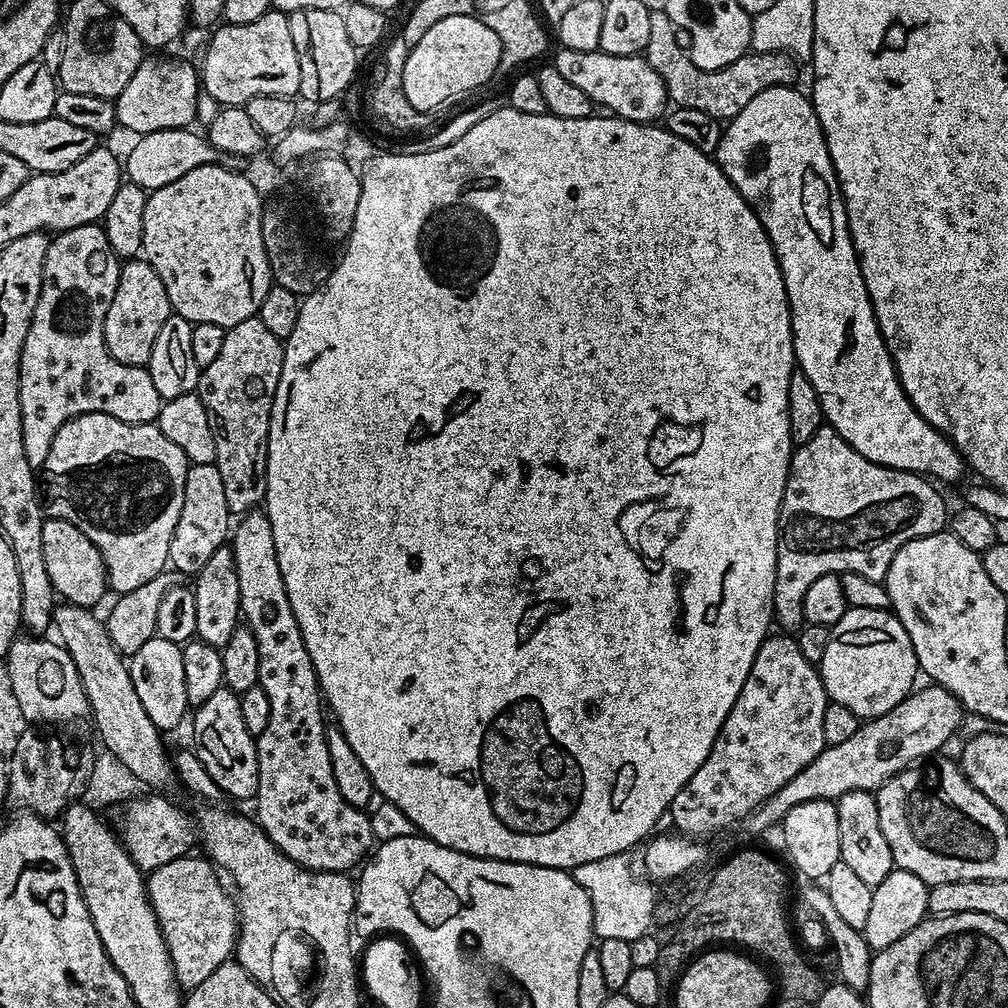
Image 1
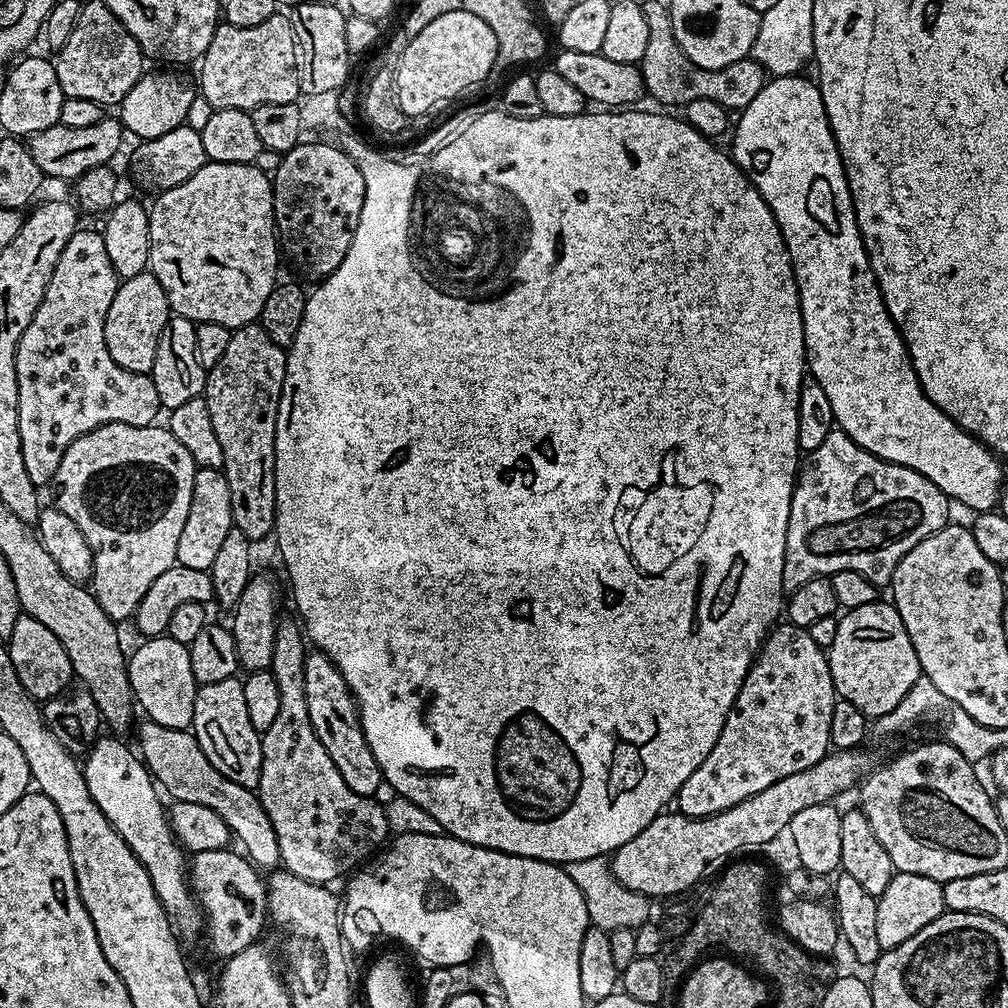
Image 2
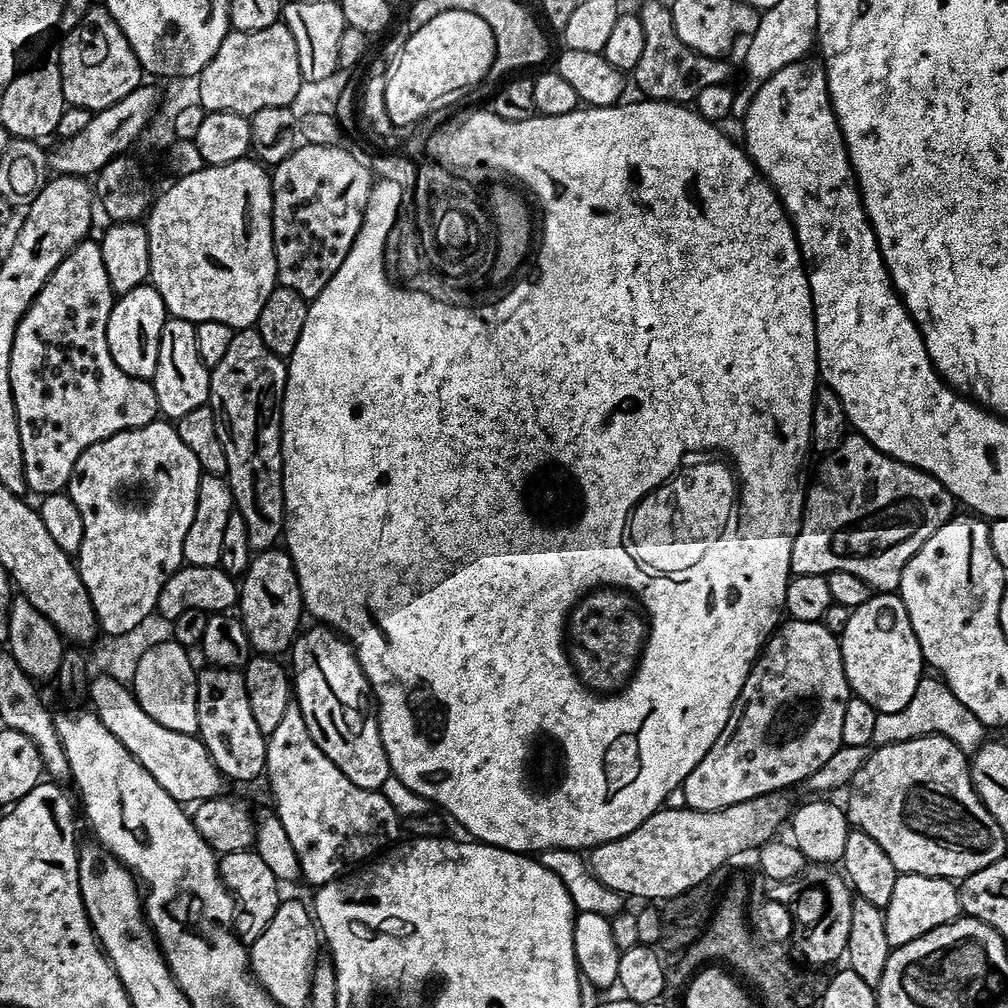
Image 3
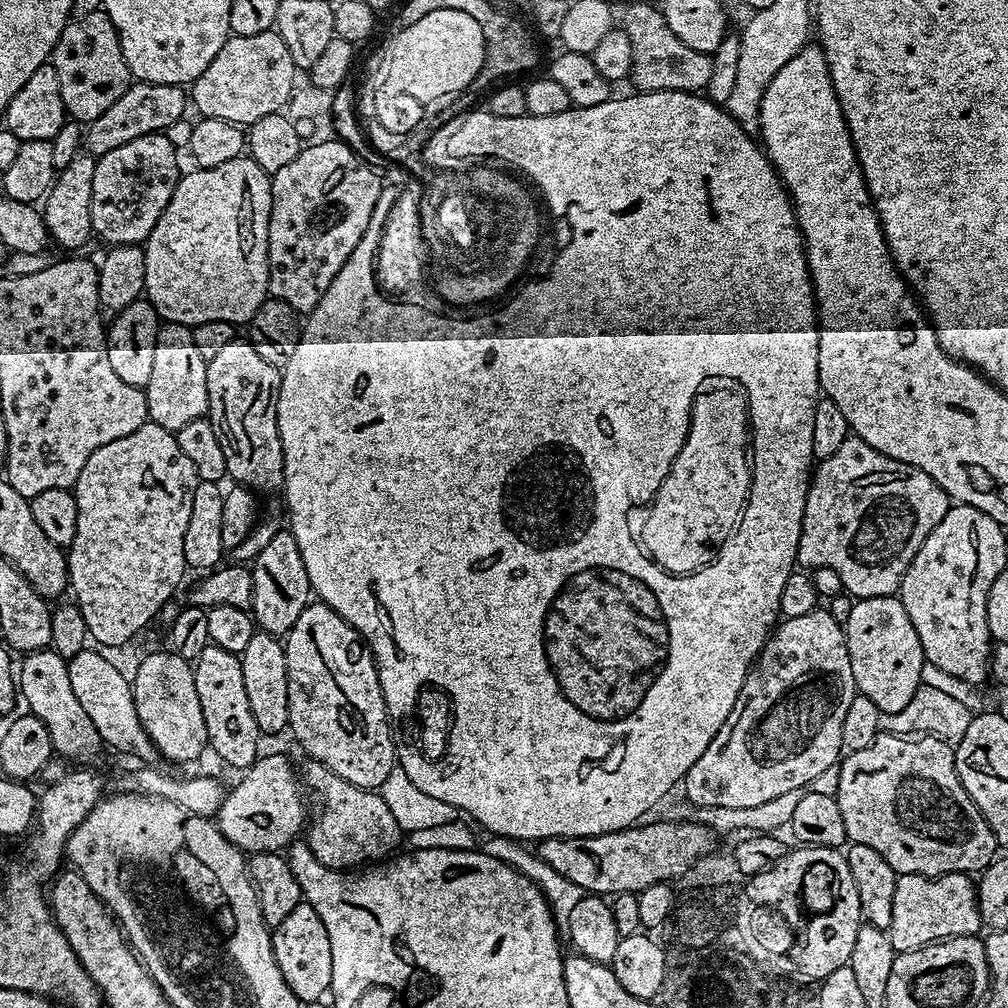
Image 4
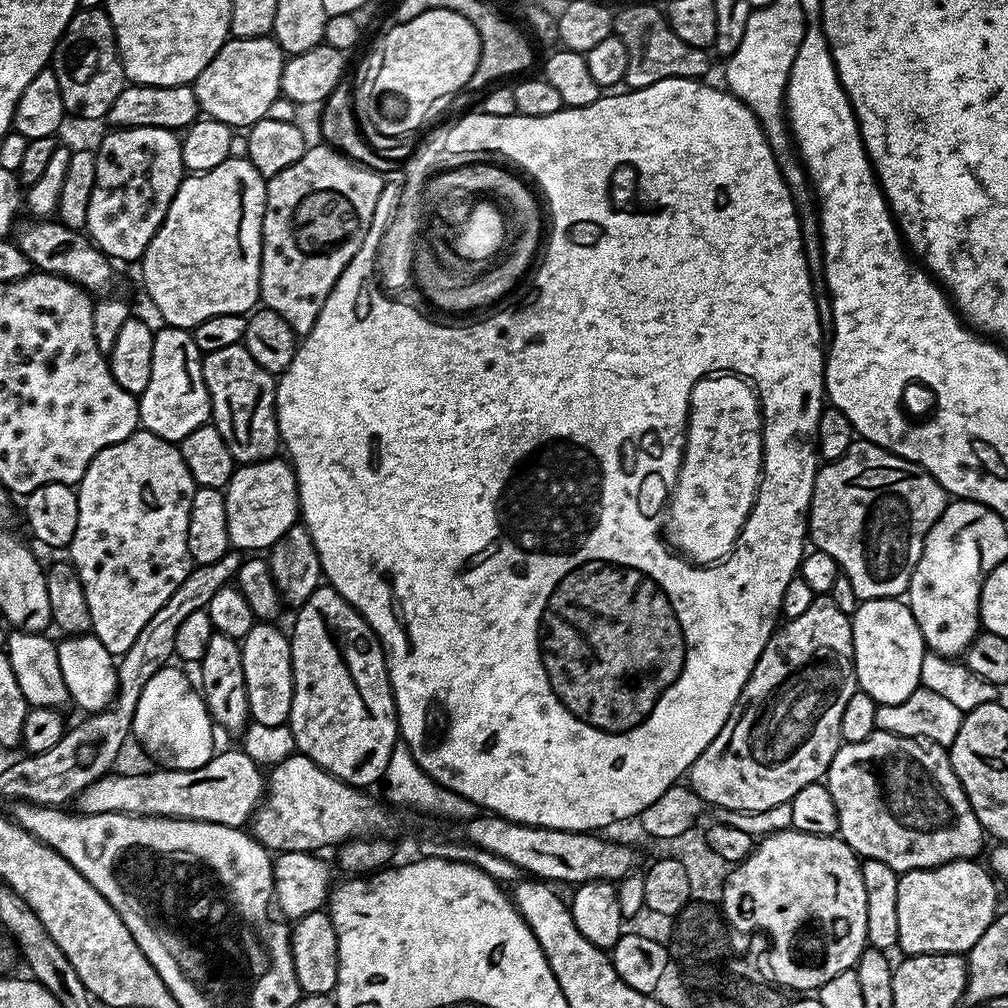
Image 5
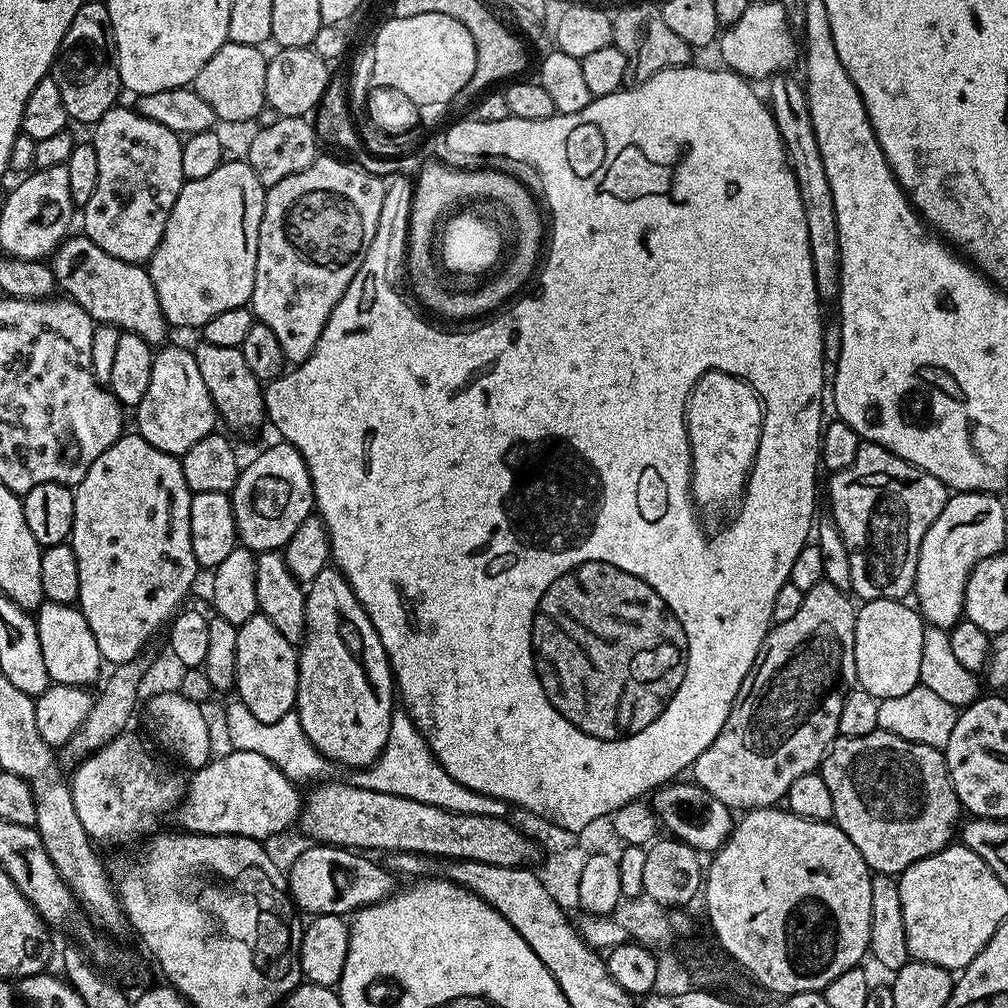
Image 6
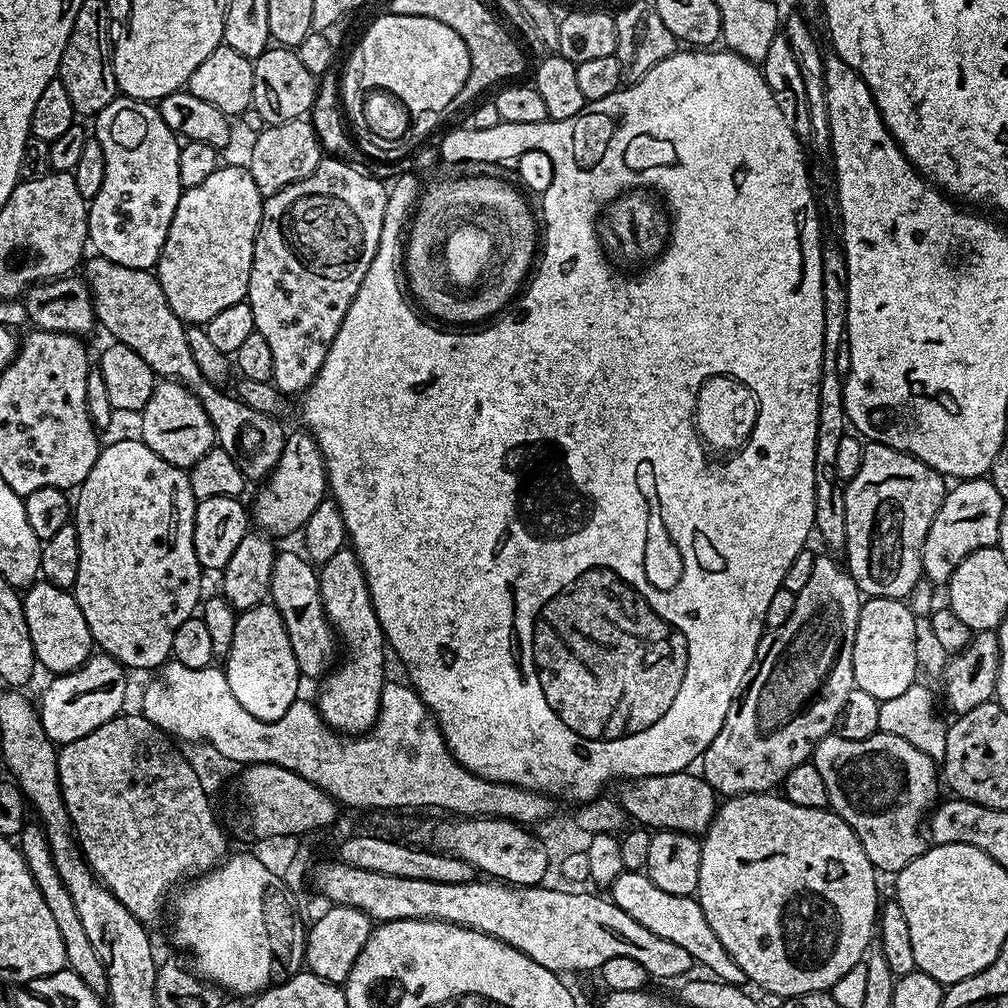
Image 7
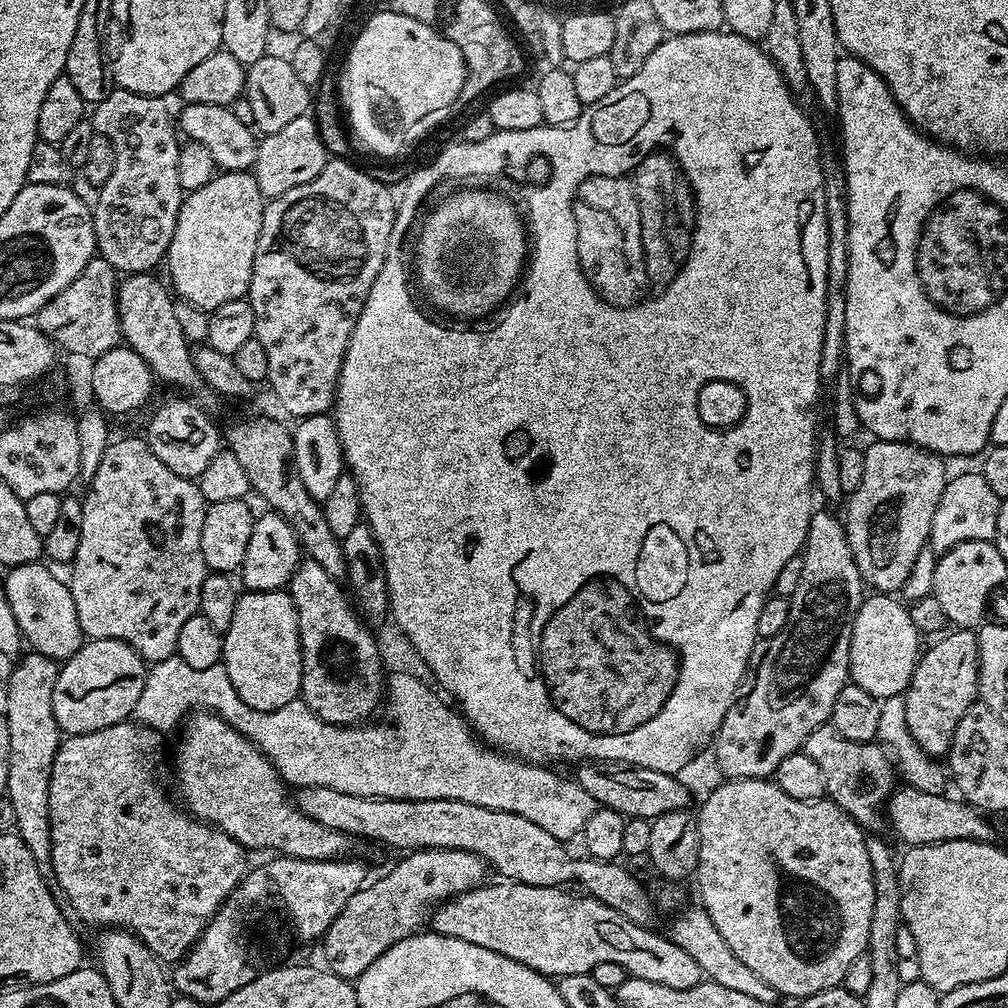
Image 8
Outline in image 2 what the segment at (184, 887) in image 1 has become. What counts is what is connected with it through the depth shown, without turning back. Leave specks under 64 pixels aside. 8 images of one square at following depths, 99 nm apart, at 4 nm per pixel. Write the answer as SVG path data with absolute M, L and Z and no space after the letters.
M228 848L197 852L191 857L186 880L202 913L202 928L208 931L208 948L219 958L237 956L242 950L261 939L260 930L266 925L266 880L259 876L258 868L247 855L232 852Z

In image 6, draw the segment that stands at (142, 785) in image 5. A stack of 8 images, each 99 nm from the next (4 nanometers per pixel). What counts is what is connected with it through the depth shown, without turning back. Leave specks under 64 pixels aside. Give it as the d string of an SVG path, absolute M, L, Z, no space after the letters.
M228 750L225 756L217 755L208 763L195 769L192 777L187 777L184 798L175 809L174 817L181 829L186 832L196 832L200 836L245 836L251 840L268 842L275 832L284 832L295 825L300 819L302 807L302 792L297 785L270 758L262 758L262 754L237 752Z

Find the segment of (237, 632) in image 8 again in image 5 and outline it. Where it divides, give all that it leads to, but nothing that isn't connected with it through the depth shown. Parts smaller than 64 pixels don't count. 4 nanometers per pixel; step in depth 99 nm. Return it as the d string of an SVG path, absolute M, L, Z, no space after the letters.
M272 622L253 624L250 634L246 634L240 646L242 654L242 674L246 678L246 698L248 715L262 726L278 726L288 723L292 705L292 646Z

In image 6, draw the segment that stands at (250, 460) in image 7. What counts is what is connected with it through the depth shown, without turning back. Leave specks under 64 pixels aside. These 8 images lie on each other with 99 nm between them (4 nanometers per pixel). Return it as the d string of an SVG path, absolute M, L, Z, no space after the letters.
M72 234L52 253L50 267L57 289L82 306L96 324L113 324L121 332L138 334L138 338L153 346L163 345L169 339L170 325L162 314L154 282L145 265L122 262L122 258L106 254L89 236Z

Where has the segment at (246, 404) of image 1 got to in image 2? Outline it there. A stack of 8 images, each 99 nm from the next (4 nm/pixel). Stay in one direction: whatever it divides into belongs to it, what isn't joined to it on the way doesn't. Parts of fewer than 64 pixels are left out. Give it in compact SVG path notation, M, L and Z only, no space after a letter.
M253 322L233 331L222 358L218 358L216 365L206 372L202 395L206 406L210 406L210 422L214 422L214 434L218 434L218 442L222 442L222 471L230 486L233 525L242 530L249 541L271 535L275 527L276 415L287 365L285 349L279 348L270 338L270 334L266 334L266 330L261 328L259 323Z

